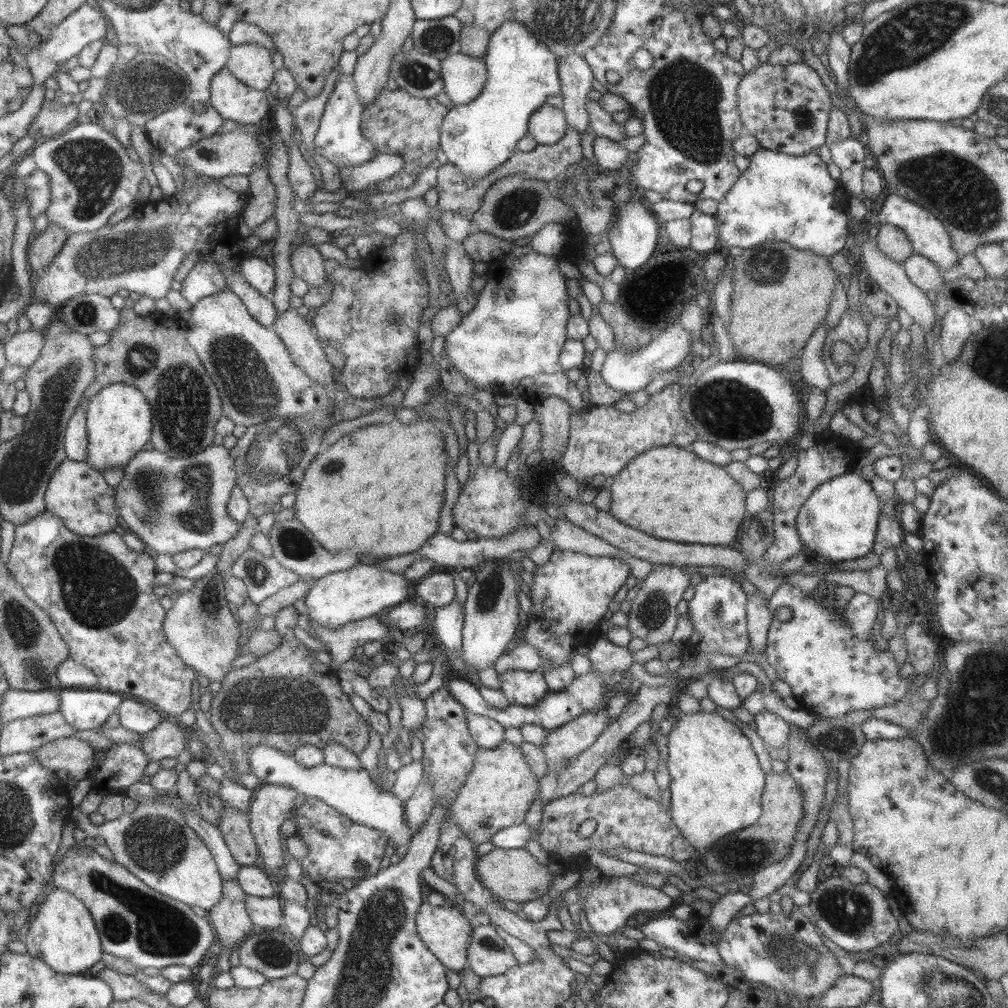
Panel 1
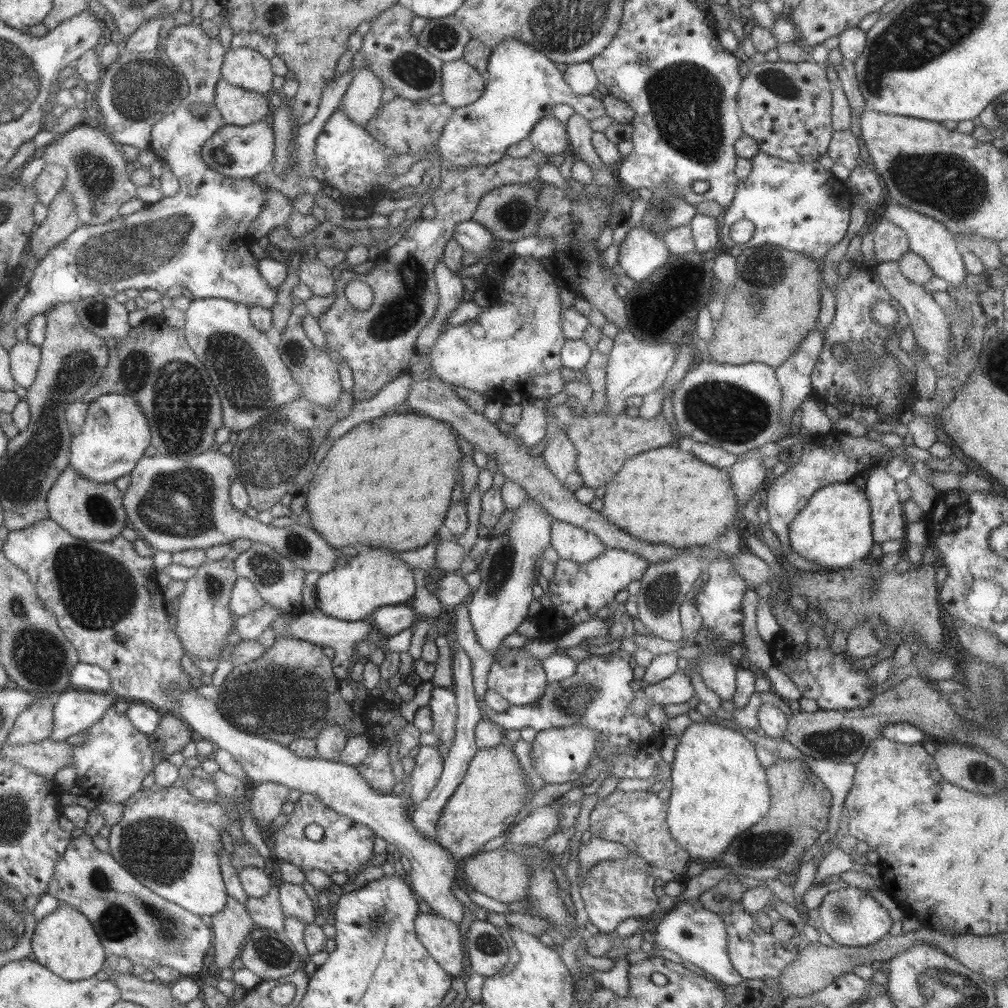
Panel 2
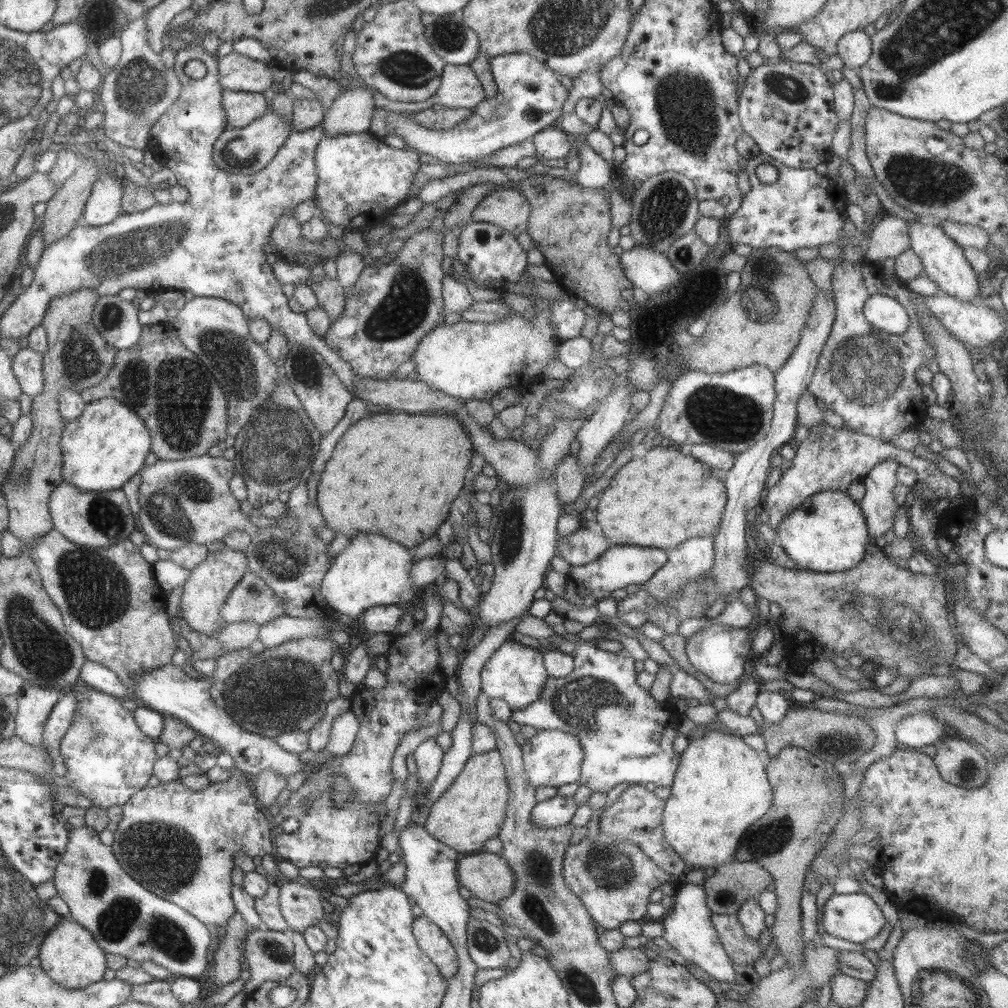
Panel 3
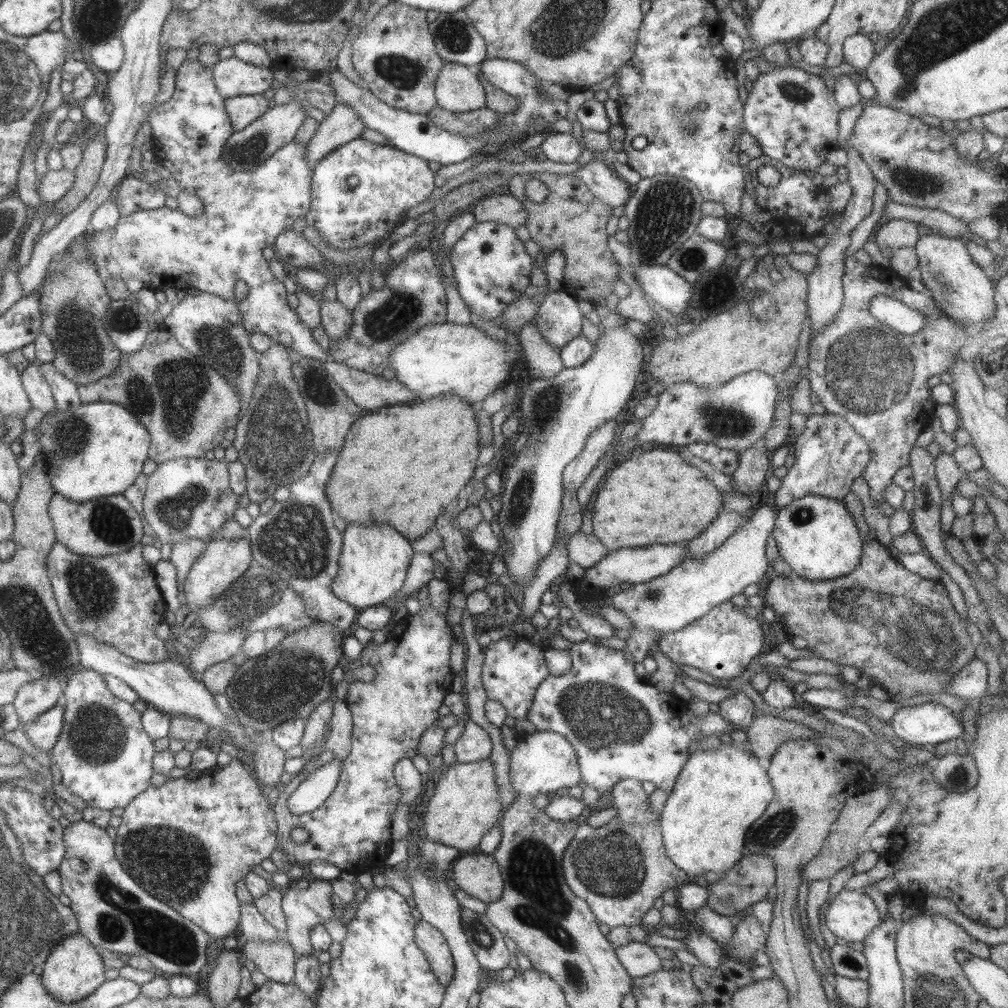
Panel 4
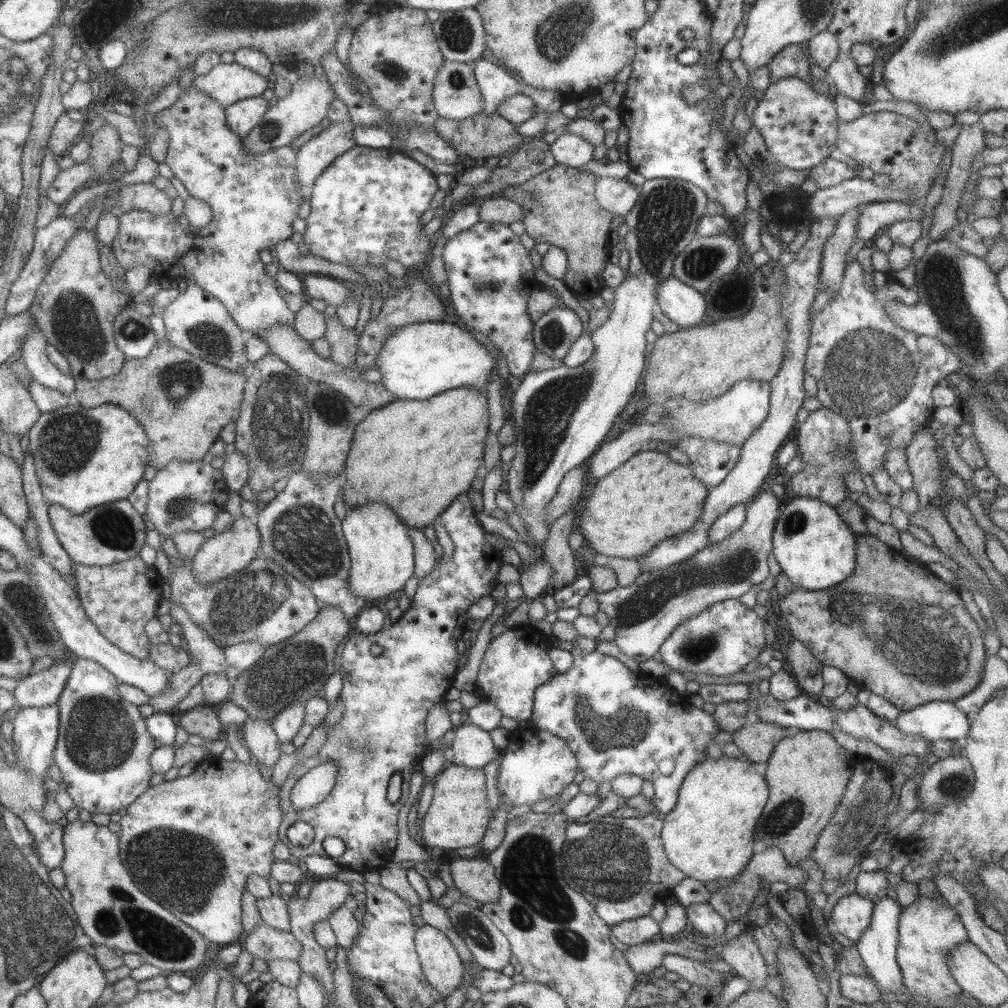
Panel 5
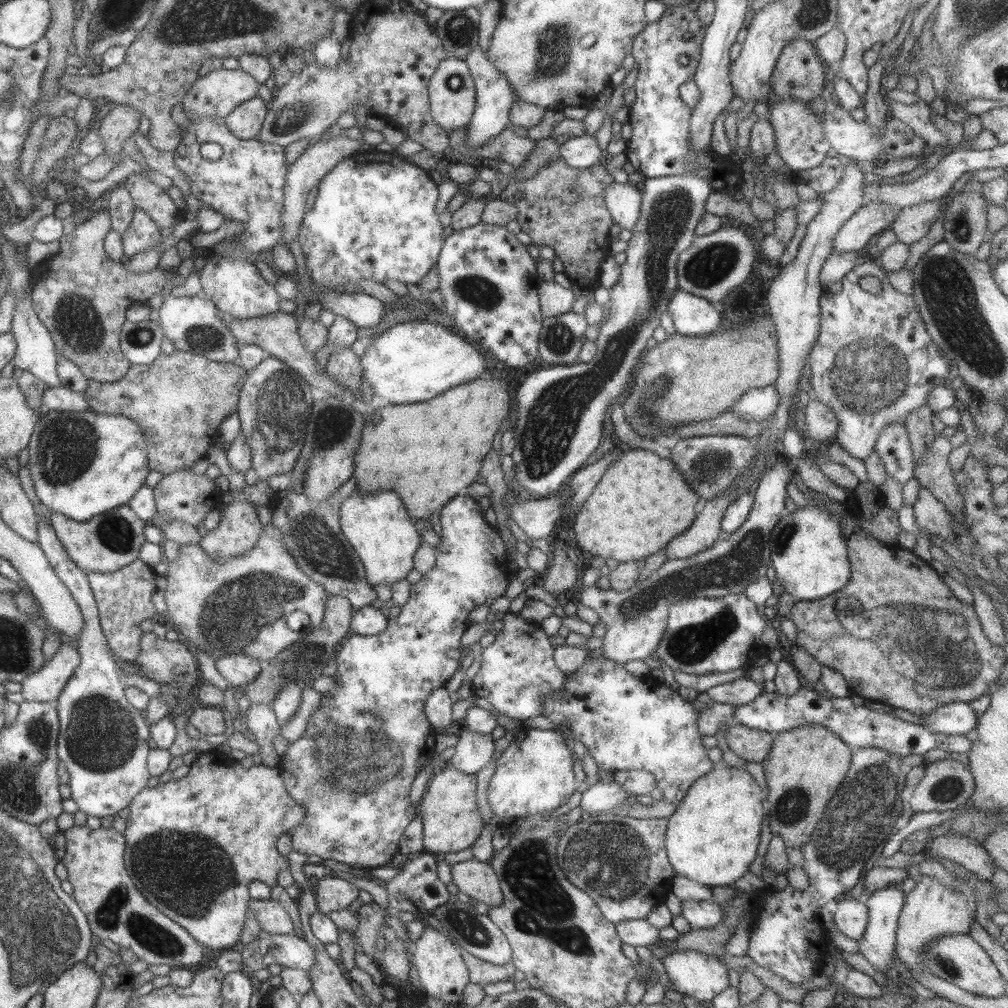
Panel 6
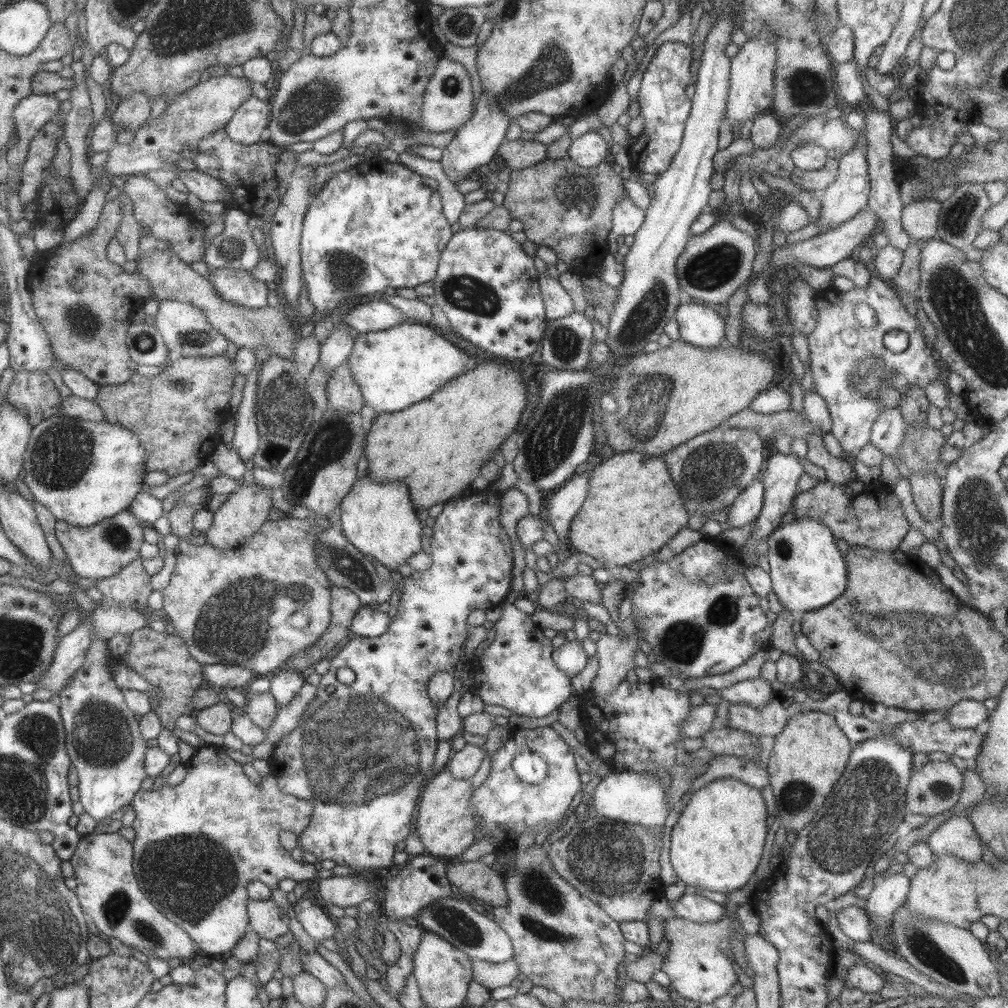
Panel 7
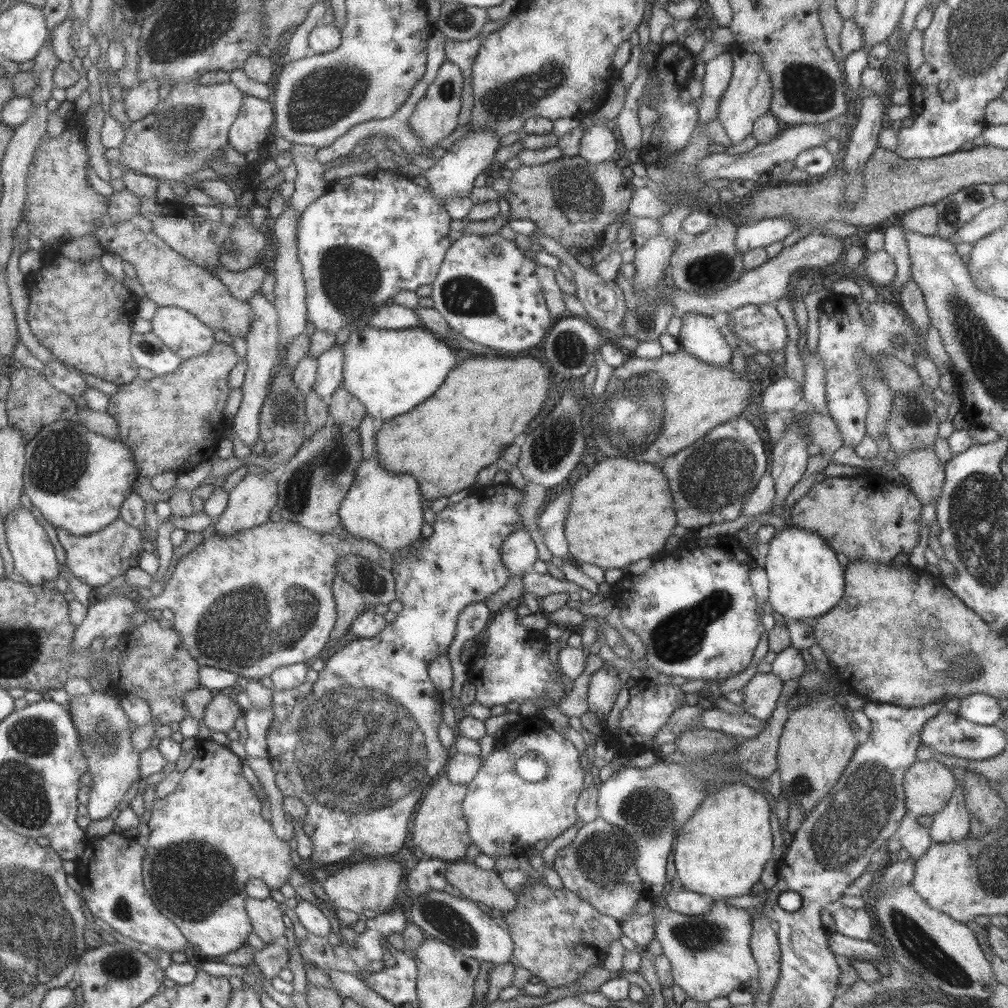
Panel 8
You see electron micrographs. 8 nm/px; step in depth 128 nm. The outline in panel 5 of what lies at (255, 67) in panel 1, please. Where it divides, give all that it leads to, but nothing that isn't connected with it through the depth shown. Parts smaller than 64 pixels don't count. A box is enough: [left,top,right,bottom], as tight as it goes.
[192,62,267,107]

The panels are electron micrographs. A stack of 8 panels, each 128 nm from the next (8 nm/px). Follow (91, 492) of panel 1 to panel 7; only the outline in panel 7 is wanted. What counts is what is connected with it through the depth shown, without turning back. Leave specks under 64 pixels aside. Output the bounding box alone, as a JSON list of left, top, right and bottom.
[54,510,144,582]

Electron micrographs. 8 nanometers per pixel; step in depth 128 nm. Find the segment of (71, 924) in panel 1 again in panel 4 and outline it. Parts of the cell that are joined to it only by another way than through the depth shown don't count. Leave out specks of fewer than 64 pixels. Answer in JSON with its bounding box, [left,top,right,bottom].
[40,932,105,1002]

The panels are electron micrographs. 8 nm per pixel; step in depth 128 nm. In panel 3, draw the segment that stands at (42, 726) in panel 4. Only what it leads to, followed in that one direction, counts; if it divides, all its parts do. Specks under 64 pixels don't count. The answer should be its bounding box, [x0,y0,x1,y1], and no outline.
[42,689,77,776]

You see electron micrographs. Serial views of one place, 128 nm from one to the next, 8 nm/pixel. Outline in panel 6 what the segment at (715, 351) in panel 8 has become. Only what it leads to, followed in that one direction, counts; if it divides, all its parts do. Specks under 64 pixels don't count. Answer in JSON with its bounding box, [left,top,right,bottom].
[667,288,722,336]

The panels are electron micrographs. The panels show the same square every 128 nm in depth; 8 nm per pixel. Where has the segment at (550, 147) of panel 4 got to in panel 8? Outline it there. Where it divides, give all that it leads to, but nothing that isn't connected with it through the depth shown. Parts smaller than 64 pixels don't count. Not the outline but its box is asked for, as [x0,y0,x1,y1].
[577,125,617,164]

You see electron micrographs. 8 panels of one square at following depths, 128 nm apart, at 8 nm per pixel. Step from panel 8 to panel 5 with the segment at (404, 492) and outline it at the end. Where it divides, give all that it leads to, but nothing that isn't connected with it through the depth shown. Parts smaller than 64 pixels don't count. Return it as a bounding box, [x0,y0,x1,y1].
[341,504,414,602]

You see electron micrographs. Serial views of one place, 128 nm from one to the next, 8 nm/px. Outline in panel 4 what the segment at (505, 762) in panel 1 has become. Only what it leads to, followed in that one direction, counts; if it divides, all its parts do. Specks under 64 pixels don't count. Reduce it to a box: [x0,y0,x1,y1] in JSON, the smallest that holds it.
[423,758,501,851]

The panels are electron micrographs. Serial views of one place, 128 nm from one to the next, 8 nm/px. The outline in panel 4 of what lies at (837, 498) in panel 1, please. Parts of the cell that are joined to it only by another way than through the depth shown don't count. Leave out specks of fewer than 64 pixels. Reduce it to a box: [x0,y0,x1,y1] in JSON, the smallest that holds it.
[771,495,864,580]

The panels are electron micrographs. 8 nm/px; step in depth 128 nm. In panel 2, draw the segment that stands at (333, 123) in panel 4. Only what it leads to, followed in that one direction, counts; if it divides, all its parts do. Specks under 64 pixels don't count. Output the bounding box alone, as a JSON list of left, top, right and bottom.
[341,66,383,127]

